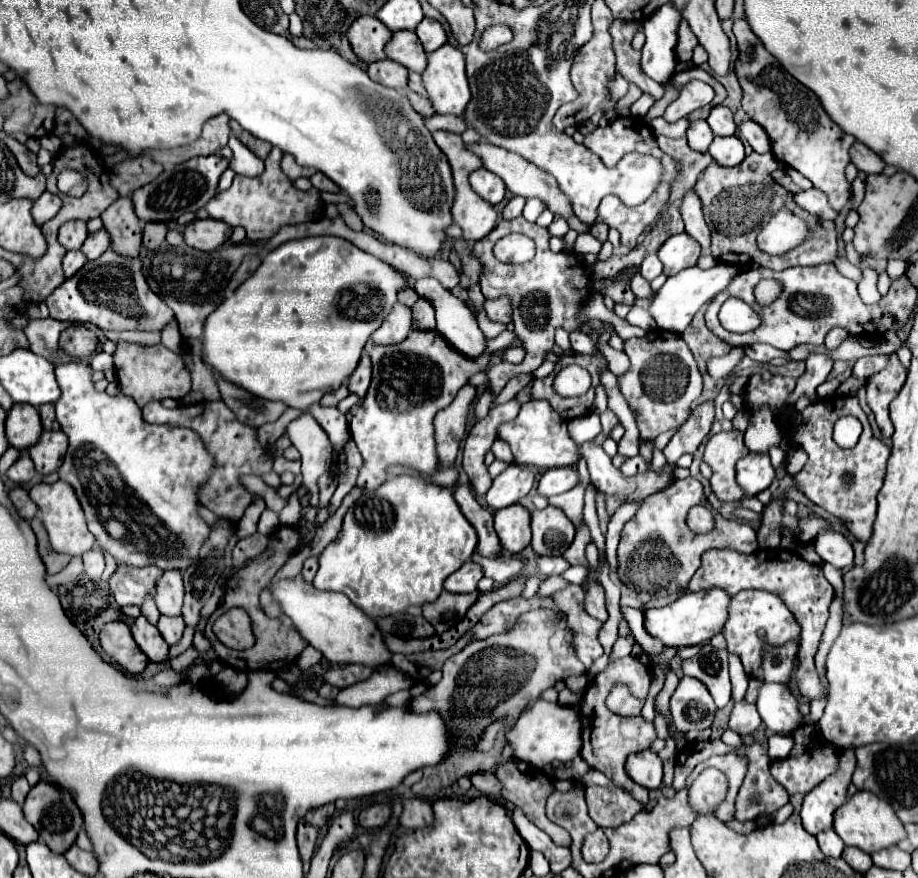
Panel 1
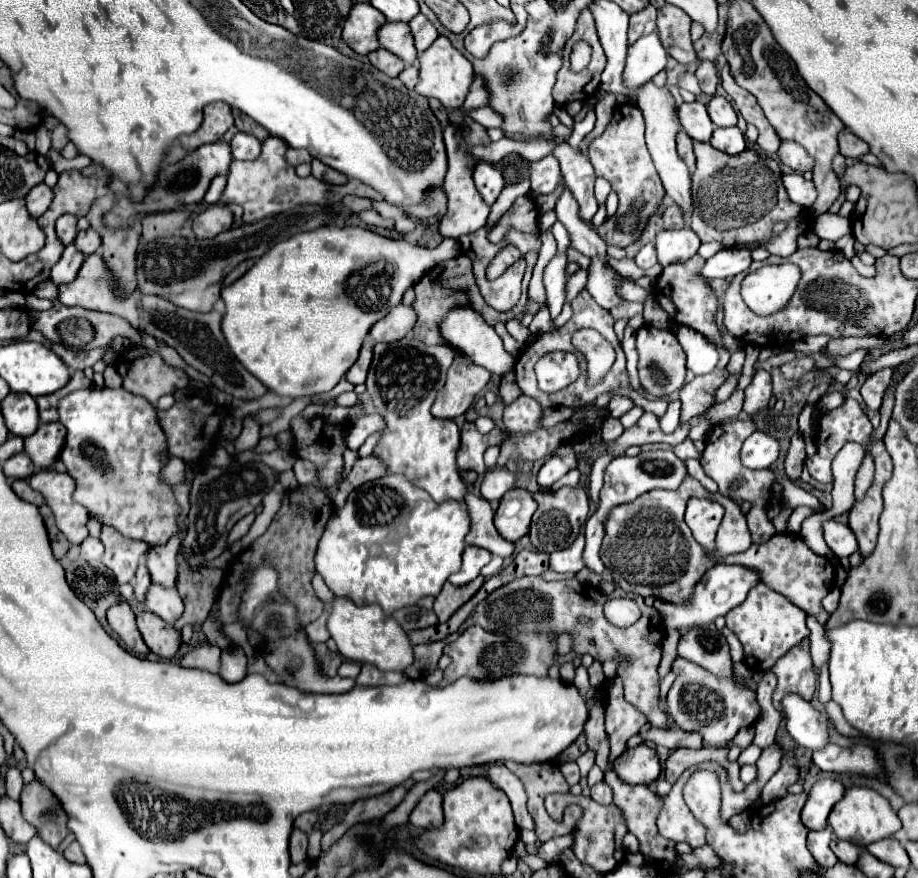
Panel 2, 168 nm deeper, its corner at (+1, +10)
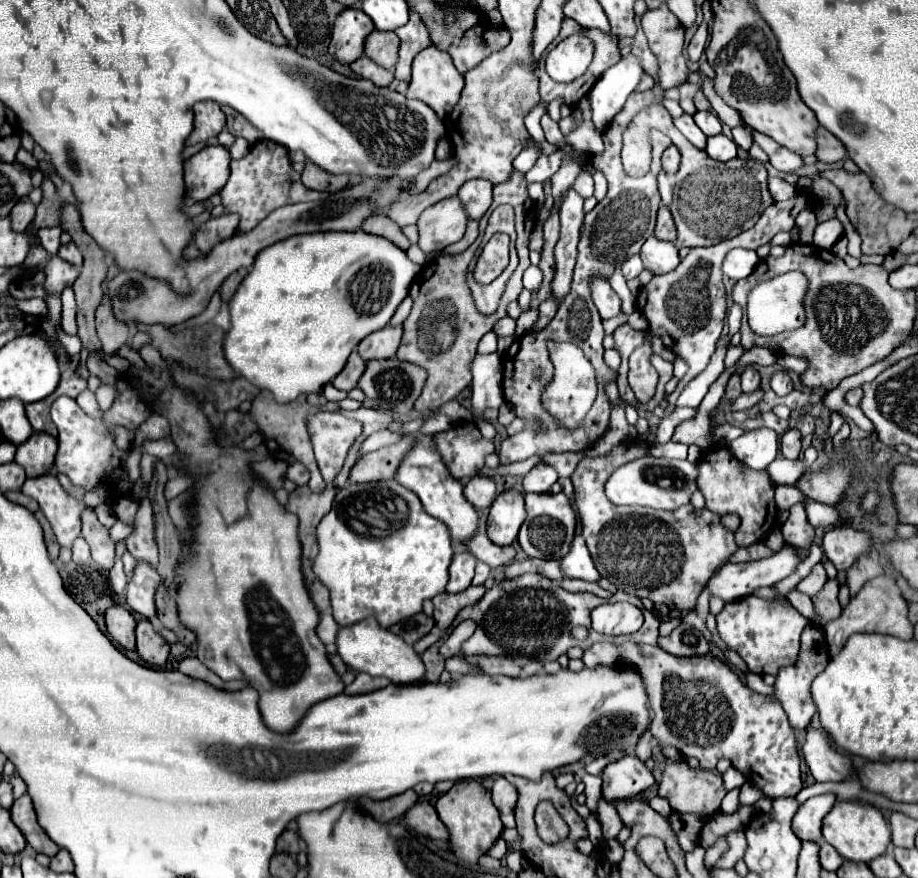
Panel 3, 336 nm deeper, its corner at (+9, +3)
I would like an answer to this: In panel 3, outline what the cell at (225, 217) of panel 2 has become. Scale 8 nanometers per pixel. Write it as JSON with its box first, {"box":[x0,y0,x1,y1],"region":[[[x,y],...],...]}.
{"box":[195,215,239,253],"region":[[[221,215],[211,217],[207,223],[197,227],[195,231],[195,245],[201,249],[201,253],[209,253],[217,243],[233,237],[237,233],[239,215]]]}

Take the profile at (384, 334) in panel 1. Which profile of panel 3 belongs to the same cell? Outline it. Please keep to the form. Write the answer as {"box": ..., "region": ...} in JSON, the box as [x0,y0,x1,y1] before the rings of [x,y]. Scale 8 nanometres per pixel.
{"box":[357,327,403,361],"region":[[[383,327],[371,335],[367,335],[359,347],[357,347],[357,353],[363,361],[371,361],[371,359],[389,359],[389,357],[395,357],[397,349],[399,349],[399,343],[401,343],[401,335],[403,335],[403,329],[401,327]]]}

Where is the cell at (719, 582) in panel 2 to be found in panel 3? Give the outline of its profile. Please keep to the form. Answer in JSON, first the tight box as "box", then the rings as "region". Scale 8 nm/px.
{"box":[707,543,803,603],"region":[[[785,543],[785,547],[781,547],[775,555],[767,557],[767,559],[759,559],[759,561],[749,561],[749,563],[739,563],[739,565],[733,565],[733,563],[727,563],[717,575],[713,575],[707,583],[707,587],[711,589],[713,595],[721,597],[725,603],[731,603],[731,601],[737,601],[741,597],[747,597],[753,593],[753,589],[757,587],[771,587],[773,583],[789,577],[797,565],[801,563],[803,559],[799,557],[799,549],[795,545],[789,545]]]}

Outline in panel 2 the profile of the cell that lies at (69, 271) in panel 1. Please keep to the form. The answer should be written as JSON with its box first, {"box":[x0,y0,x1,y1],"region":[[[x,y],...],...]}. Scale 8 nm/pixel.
{"box":[51,244,85,284],"region":[[[75,244],[65,246],[65,252],[63,252],[61,260],[51,268],[51,280],[55,284],[71,282],[75,278],[75,274],[79,272],[83,260],[85,260],[85,256],[75,248]]]}

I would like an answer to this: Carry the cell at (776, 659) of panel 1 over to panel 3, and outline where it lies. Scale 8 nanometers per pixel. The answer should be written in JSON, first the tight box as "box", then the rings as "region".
{"box":[775,623,829,731],"region":[[[809,623],[803,631],[803,637],[801,637],[801,653],[799,653],[799,659],[795,665],[789,665],[789,667],[783,667],[775,679],[775,697],[779,699],[779,703],[783,705],[785,713],[789,715],[789,723],[793,725],[793,729],[797,731],[803,731],[813,715],[815,715],[815,703],[811,699],[811,693],[809,693],[809,685],[811,681],[827,667],[829,663],[829,651],[827,651],[827,643],[825,643],[825,635],[823,635],[823,629]]]}

